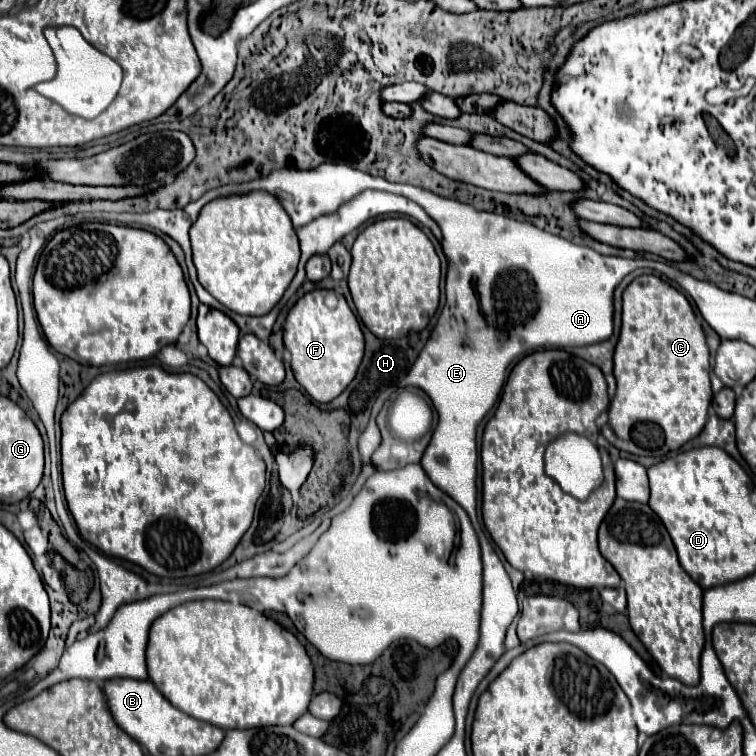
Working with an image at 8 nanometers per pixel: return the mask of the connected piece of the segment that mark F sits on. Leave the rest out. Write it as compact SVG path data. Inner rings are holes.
M313 289L305 293L291 307L283 327L283 343L291 353L291 369L297 383L319 403L329 403L353 381L365 347L359 321L345 297L327 289ZM329 293L335 295L333 307L327 305Z

